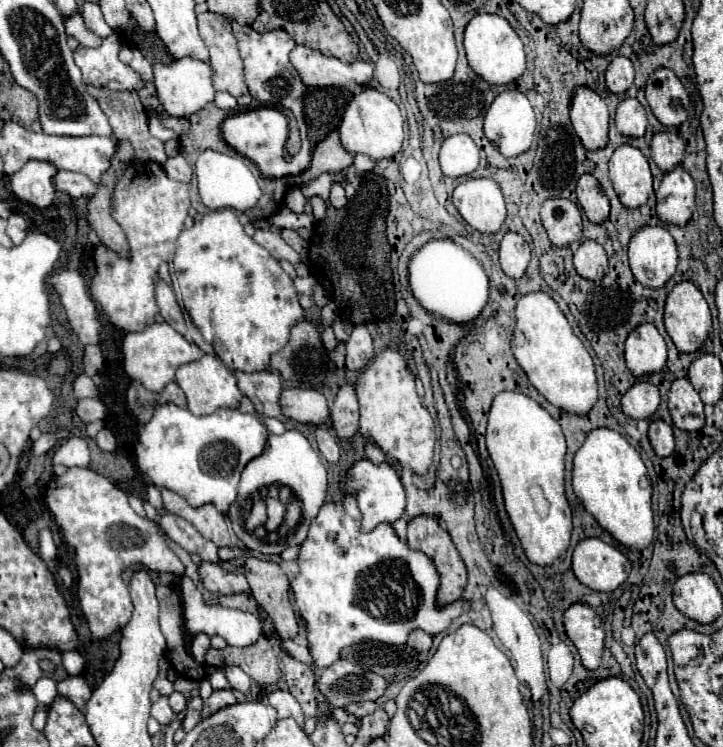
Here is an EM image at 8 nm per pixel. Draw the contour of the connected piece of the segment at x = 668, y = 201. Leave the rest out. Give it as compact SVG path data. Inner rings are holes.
M678 164L664 174L656 192L656 214L668 224L684 226L696 206L696 186L692 176Z

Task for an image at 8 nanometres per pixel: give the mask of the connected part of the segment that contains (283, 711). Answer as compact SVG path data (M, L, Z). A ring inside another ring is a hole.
M274 690L262 698L264 704L270 704L276 708L278 718L294 718L300 726L304 726L304 714L296 698L288 690Z

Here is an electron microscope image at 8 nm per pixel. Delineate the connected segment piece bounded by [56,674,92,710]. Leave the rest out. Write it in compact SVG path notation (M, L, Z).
M78 674L78 676L66 676L64 680L56 682L58 686L58 694L60 696L66 696L68 700L72 700L80 710L86 706L92 690L88 686L88 682L84 680L84 674Z

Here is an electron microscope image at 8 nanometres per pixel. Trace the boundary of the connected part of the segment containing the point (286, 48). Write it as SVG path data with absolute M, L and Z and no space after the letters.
M232 20L234 36L238 40L240 56L244 60L244 80L250 88L252 98L262 102L264 106L282 106L288 108L296 120L298 128L302 134L302 148L300 156L306 156L312 152L310 142L308 142L308 132L306 132L306 122L304 122L304 110L302 110L302 94L304 94L304 84L300 80L300 74L296 74L294 66L290 64L290 52L294 50L296 42L284 34L284 30L272 30L272 32L254 32L250 26L240 26L236 20Z

